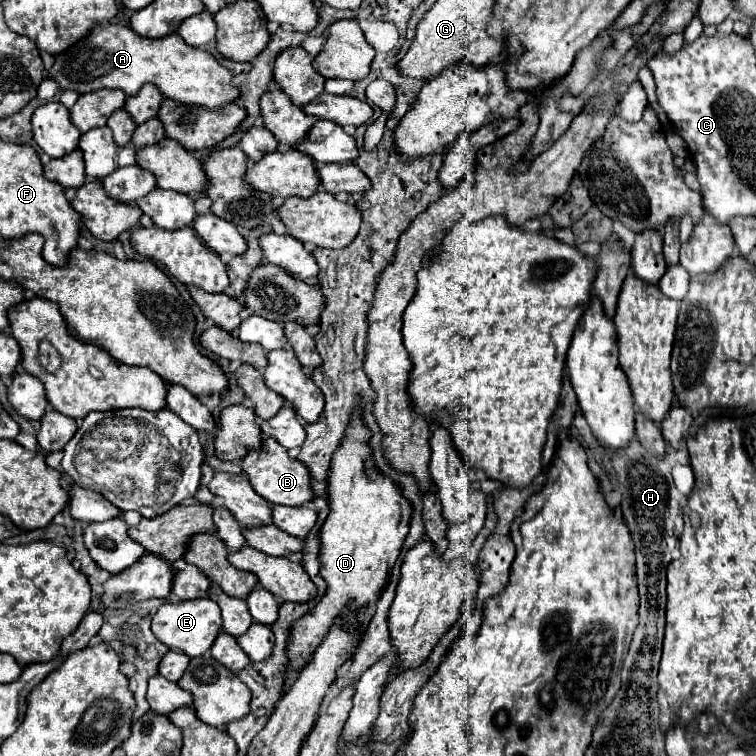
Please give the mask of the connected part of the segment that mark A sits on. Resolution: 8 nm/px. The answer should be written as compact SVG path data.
M101 24L89 36L75 42L65 54L55 54L55 62L47 76L59 84L61 90L75 90L79 94L95 92L99 88L119 88L127 96L135 96L143 84L155 84L165 98L195 104L203 108L221 108L239 98L239 88L231 86L233 74L223 68L209 52L191 48L173 32L159 40L141 38L129 26Z

